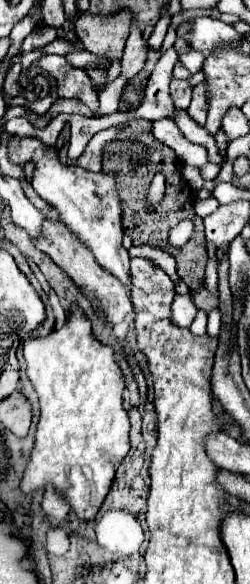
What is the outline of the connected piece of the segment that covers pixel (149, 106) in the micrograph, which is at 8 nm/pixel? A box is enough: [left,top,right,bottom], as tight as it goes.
[116,47,179,121]

